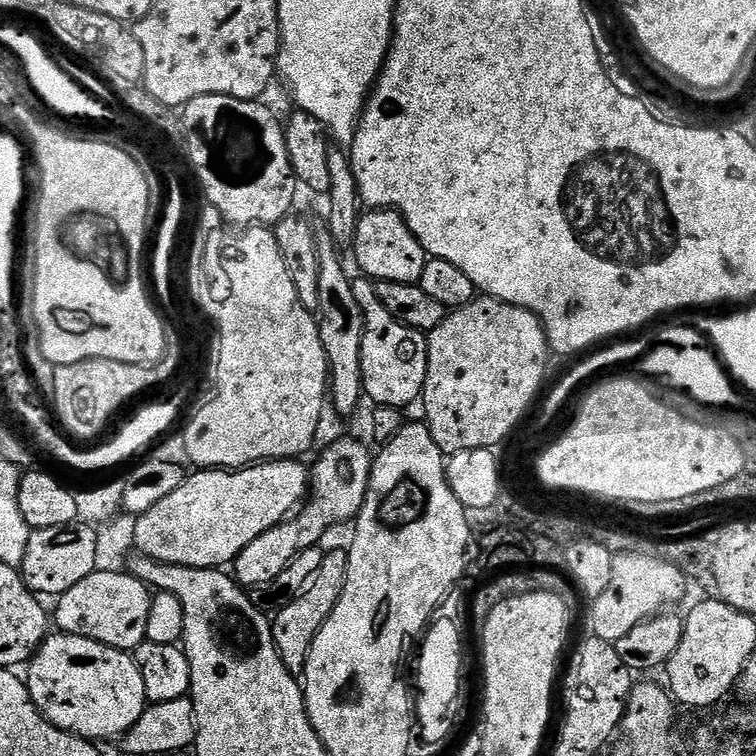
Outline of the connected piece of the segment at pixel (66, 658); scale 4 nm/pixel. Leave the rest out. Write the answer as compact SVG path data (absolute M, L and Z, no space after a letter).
M52 634L45 640L39 652L27 665L26 683L30 698L40 707L40 713L54 726L63 732L71 732L84 740L101 742L100 740L116 740L127 736L129 730L142 718L149 703L146 685L142 682L142 670L136 665L135 655L124 652L120 648L111 648L102 642L94 642L90 638Z

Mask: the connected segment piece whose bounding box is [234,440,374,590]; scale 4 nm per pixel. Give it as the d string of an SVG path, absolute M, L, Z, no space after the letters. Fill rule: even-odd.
M336 440L310 468L310 495L306 503L291 518L283 520L278 526L266 530L242 554L238 554L234 561L234 579L241 588L251 590L262 586L266 582L274 582L286 566L302 550L317 547L320 539L331 530L335 524L355 521L360 514L360 507L364 504L366 490L372 473L374 456L360 440Z

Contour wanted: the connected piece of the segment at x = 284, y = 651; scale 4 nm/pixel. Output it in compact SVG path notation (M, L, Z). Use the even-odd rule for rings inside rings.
M342 547L325 551L322 558L322 566L318 566L318 574L314 582L294 602L284 605L271 617L272 633L274 634L274 646L282 658L285 666L292 670L293 676L303 677L306 658L310 654L310 646L322 630L326 618L338 606L338 598L342 598L342 590L346 586L346 574L348 573L348 553Z

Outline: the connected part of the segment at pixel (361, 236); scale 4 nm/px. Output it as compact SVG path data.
M373 208L361 215L350 251L356 255L356 264L364 271L361 273L373 281L415 284L422 278L422 270L429 259L410 226L406 226L399 212L391 208Z

